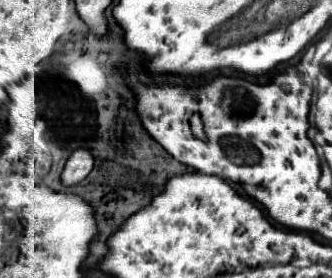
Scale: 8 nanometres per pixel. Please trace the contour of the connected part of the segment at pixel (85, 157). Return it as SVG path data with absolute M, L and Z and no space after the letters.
M84 146L76 148L76 150L70 154L68 162L66 162L66 168L64 168L64 172L62 172L62 182L64 182L66 186L80 184L80 182L90 174L92 166L94 166L94 156L92 156L92 152L86 150Z

